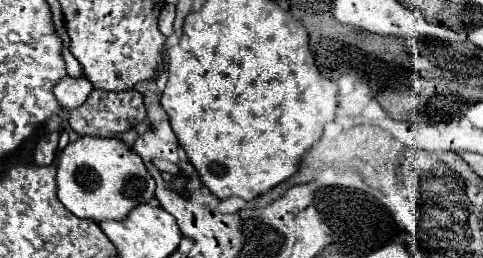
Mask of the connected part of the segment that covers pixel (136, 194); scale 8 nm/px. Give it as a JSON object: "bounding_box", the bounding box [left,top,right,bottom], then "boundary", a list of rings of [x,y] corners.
{"bounding_box":[58,137,154,223],"boundary":[[[80,137],[60,153],[58,199],[82,219],[96,223],[106,219],[124,219],[130,209],[148,203],[154,197],[154,179],[148,175],[142,159],[116,137]]]}

